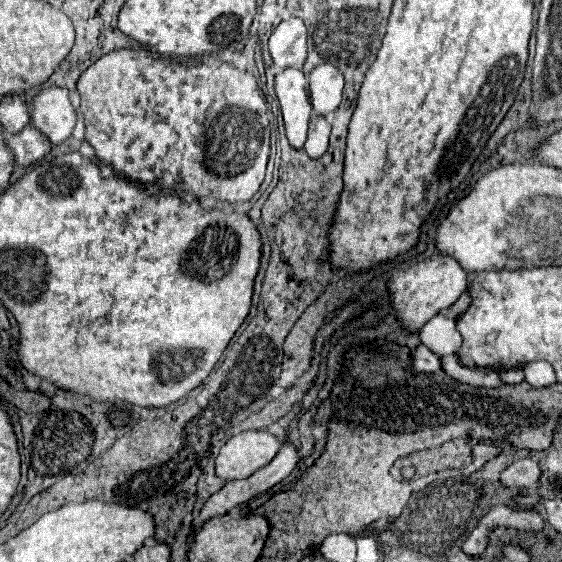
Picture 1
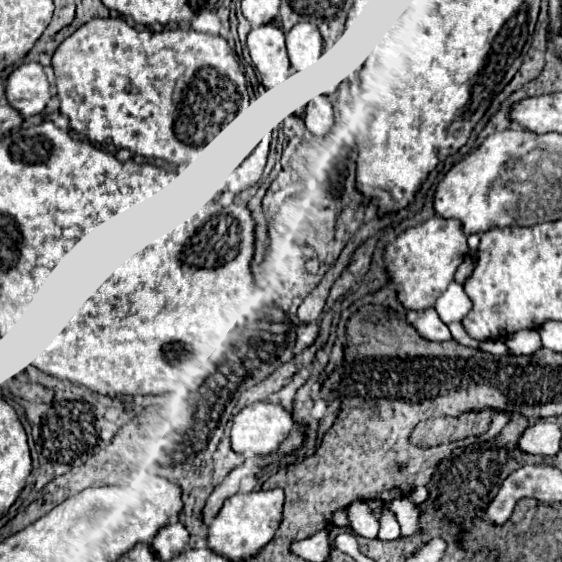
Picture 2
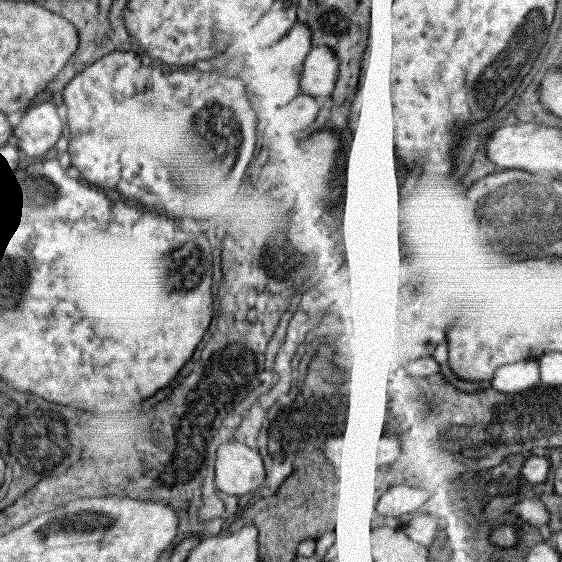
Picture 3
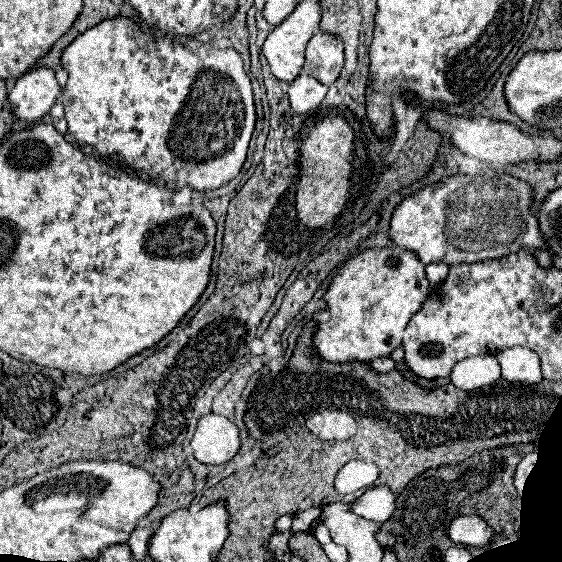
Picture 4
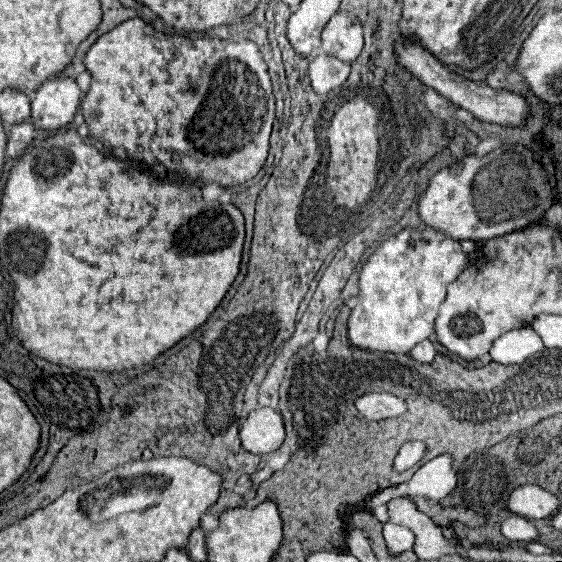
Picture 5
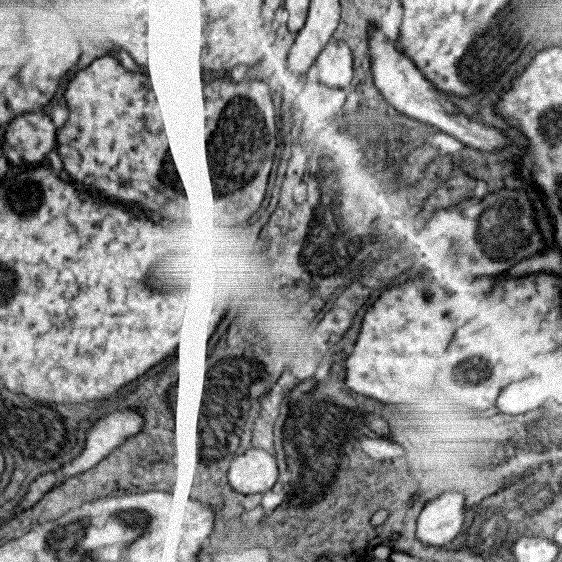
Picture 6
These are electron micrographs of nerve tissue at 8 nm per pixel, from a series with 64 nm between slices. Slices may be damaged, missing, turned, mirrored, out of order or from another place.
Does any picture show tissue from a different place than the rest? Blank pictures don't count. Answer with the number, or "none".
none

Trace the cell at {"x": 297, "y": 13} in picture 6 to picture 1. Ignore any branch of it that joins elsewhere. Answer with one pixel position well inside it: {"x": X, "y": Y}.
{"x": 288, "y": 46}

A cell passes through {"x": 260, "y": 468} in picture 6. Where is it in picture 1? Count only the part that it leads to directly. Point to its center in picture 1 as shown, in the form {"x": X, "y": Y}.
{"x": 245, "y": 453}

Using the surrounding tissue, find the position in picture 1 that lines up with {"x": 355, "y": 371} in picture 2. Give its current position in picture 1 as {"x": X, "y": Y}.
{"x": 337, "y": 401}

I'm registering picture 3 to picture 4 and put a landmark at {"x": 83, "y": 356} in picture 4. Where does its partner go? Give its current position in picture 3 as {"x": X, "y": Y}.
{"x": 93, "y": 392}

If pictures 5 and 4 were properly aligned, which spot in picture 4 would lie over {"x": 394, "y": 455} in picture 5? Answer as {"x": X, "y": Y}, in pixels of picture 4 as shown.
{"x": 343, "y": 475}

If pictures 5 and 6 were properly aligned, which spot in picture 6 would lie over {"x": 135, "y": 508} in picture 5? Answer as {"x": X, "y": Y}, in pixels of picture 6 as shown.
{"x": 104, "y": 542}

